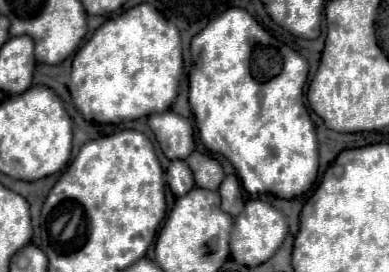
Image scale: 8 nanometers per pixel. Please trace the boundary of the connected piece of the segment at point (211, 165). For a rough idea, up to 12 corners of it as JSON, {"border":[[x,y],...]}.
{"border":[[201,152],[185,160],[195,184],[217,190],[223,180],[221,164]]}

